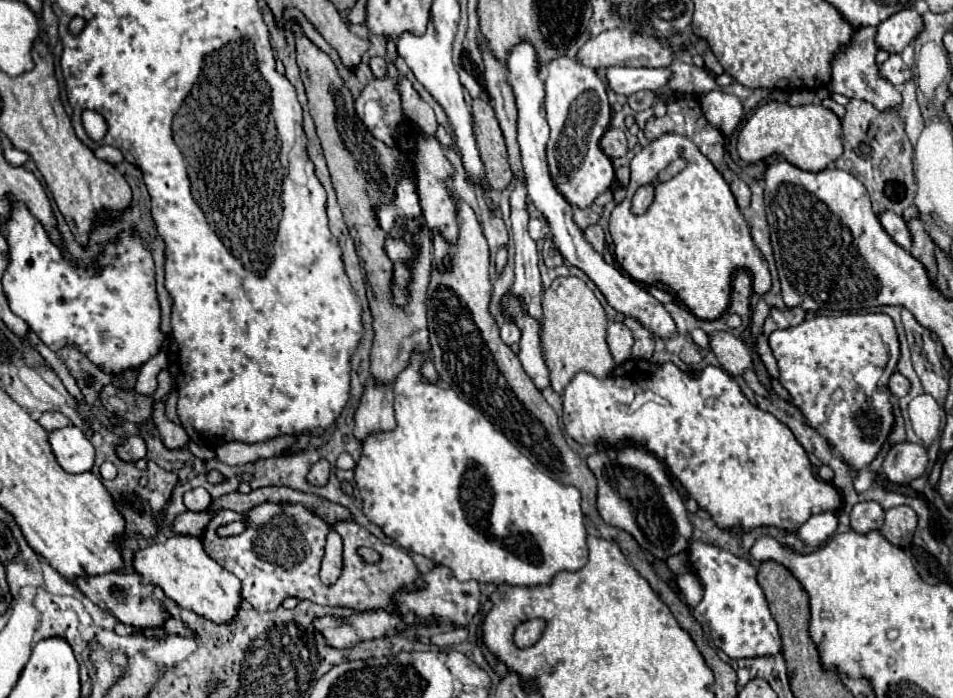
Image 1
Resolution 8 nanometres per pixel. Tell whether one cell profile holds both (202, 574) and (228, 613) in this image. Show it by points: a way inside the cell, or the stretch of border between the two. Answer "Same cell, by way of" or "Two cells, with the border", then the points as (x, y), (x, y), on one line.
Same cell, by way of (213, 596)

